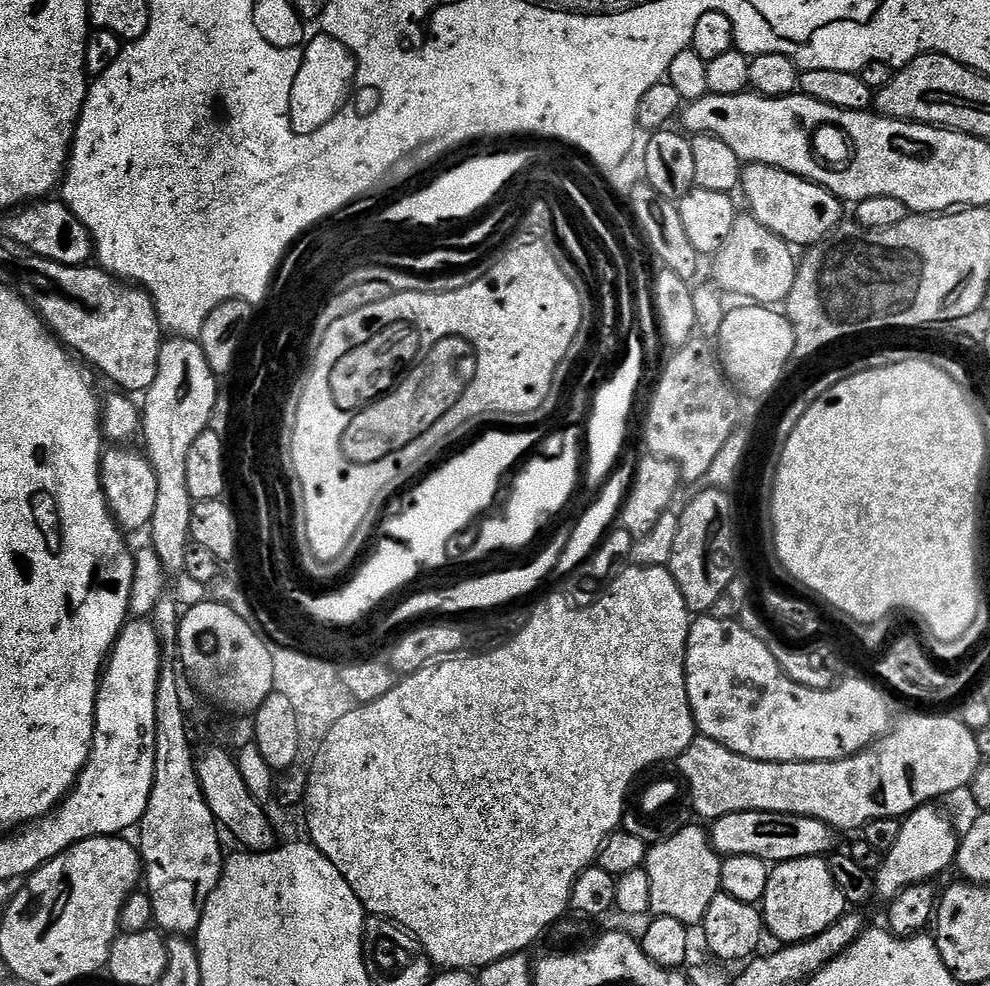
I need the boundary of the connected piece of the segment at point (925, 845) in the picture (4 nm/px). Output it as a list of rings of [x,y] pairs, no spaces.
[[[925,806],[916,808],[900,820],[898,838],[894,846],[890,846],[888,852],[883,853],[880,866],[874,873],[874,892],[877,897],[881,896],[884,902],[891,902],[898,893],[906,890],[915,884],[927,884],[935,881],[935,876],[943,874],[947,868],[951,869],[956,863],[956,850],[958,847],[958,831],[954,825],[948,821],[948,816],[944,812],[939,812],[936,806]]]

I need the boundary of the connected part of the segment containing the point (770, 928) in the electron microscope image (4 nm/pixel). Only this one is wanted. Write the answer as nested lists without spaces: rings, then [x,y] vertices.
[[[824,856],[787,860],[775,865],[768,873],[762,915],[767,935],[781,945],[800,944],[822,934],[845,915],[846,901]]]

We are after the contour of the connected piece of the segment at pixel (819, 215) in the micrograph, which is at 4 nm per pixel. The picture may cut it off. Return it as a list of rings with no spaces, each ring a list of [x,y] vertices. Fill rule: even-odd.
[[[744,164],[740,174],[739,191],[748,199],[747,211],[766,230],[782,238],[790,246],[811,246],[832,235],[841,223],[842,201],[829,188],[823,188],[812,180],[795,176],[774,166]]]

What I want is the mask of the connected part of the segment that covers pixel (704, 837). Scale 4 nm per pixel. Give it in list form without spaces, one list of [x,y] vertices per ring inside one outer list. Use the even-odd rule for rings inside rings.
[[[677,827],[672,835],[654,843],[648,849],[646,867],[650,878],[650,906],[652,916],[678,918],[689,926],[703,921],[710,902],[721,895],[720,866],[722,857],[712,848],[709,833],[700,828]]]

